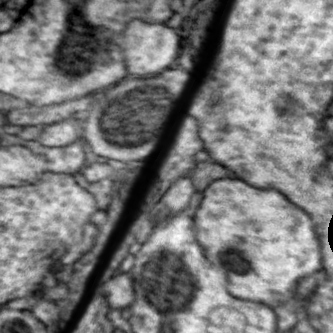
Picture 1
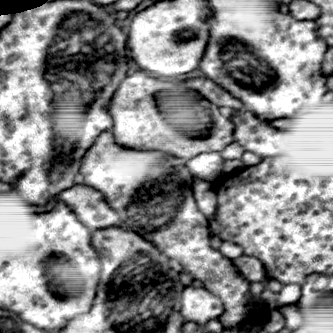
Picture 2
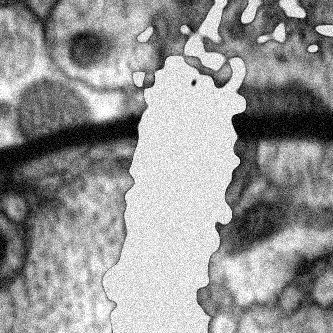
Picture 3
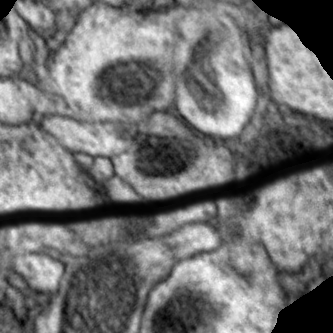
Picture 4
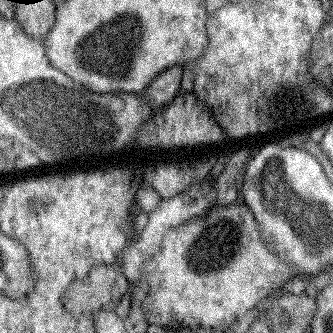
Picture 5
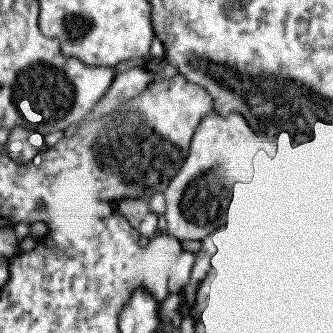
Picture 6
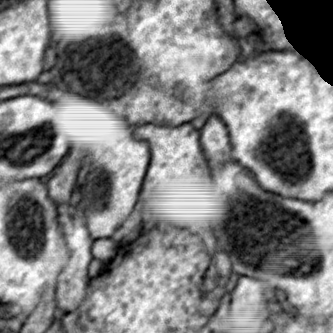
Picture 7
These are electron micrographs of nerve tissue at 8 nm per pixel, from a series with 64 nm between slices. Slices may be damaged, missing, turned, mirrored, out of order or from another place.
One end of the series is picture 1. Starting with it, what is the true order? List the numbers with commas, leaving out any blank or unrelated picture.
1, 6, 3, 2, 4, 7, 5

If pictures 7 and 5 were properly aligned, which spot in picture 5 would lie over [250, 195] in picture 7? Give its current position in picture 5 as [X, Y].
[99, 106]

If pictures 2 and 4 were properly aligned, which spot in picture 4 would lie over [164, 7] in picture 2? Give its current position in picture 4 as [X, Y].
[237, 71]

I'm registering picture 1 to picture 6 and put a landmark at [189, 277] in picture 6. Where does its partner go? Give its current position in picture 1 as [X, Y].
[48, 125]

